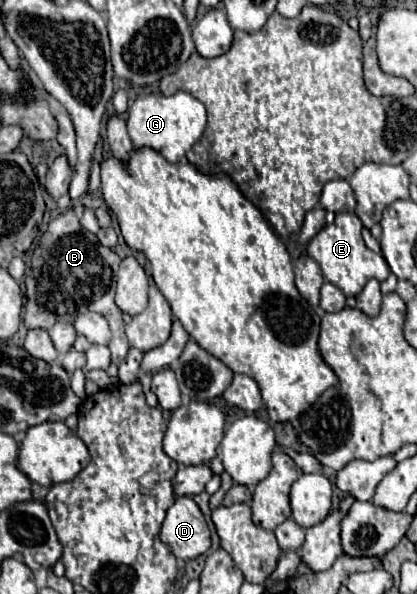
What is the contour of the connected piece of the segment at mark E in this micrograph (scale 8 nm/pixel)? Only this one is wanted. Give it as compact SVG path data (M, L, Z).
M343 212L335 216L335 222L325 226L309 244L309 256L313 256L323 272L323 278L331 284L335 284L345 296L357 296L361 288L367 284L367 280L375 278L383 282L389 276L389 264L385 258L373 250L369 250L361 238L361 220L355 214Z

